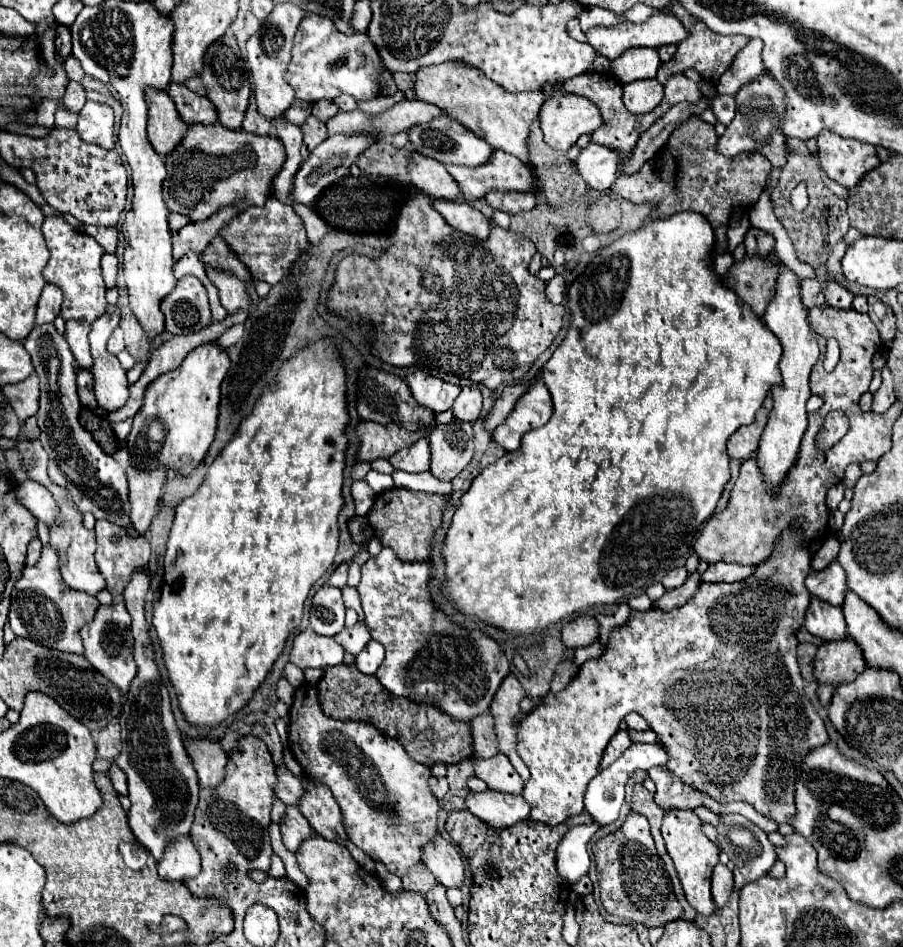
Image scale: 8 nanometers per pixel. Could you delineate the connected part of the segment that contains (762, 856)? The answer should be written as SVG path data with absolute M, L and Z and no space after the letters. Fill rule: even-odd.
M719 815L719 825L717 825L717 839L719 839L719 849L729 855L735 865L739 863L739 869L735 869L735 887L743 887L747 883L757 881L759 877L767 875L771 865L775 863L775 849L771 841L767 839L765 831L751 823L749 819L741 815ZM729 827L741 827L751 833L751 839L745 845L733 843L729 839Z

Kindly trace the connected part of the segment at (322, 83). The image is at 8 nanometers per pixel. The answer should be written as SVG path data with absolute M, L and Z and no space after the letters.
M307 13L293 41L293 57L287 65L285 81L293 87L297 99L301 101L333 101L341 93L347 93L361 101L379 95L379 77L383 71L385 67L379 57L379 51L367 33L355 31L353 35L345 35L335 27L335 23L329 17Z

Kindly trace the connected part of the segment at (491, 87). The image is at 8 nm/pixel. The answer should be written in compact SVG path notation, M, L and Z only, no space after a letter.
M445 61L439 65L421 67L415 77L415 95L421 101L439 105L449 113L451 119L469 125L475 133L481 133L493 145L493 149L505 149L521 161L529 161L527 157L527 137L529 127L533 123L533 115L539 113L543 101L547 99L543 91L525 91L525 93L509 93L495 81L489 81L477 67L465 65L463 61Z

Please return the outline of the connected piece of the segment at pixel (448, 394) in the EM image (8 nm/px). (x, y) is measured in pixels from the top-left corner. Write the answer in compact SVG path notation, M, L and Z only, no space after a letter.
M415 371L407 377L407 385L415 401L423 407L433 409L435 413L447 411L453 407L453 401L461 393L461 387L455 387L439 377L427 375L425 371Z

